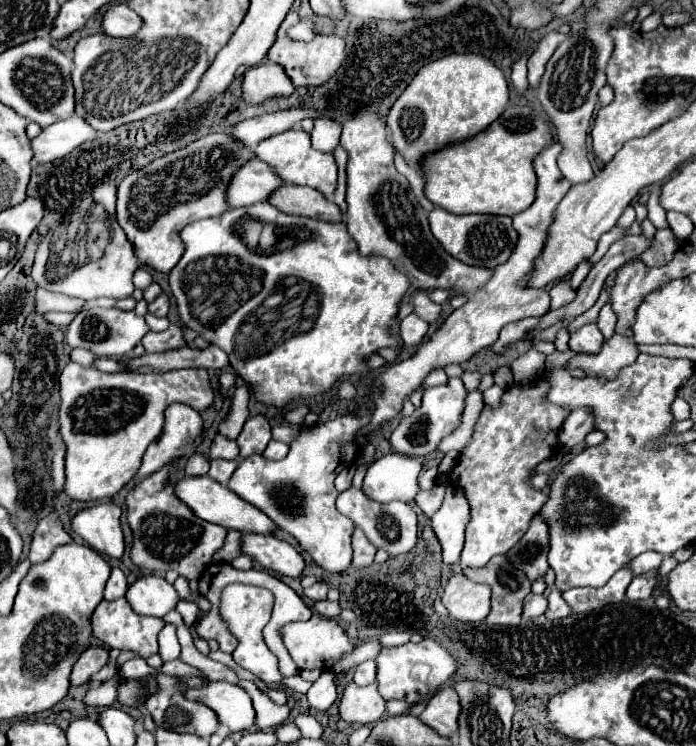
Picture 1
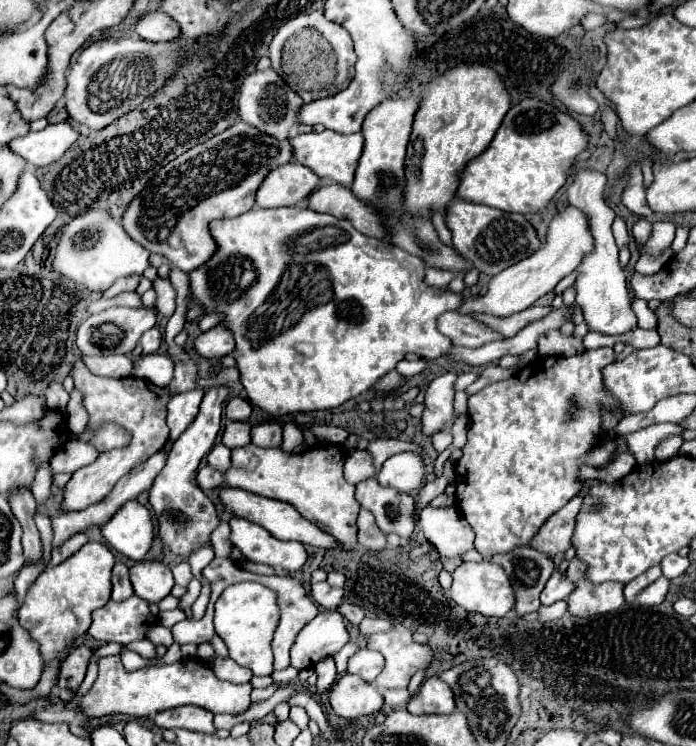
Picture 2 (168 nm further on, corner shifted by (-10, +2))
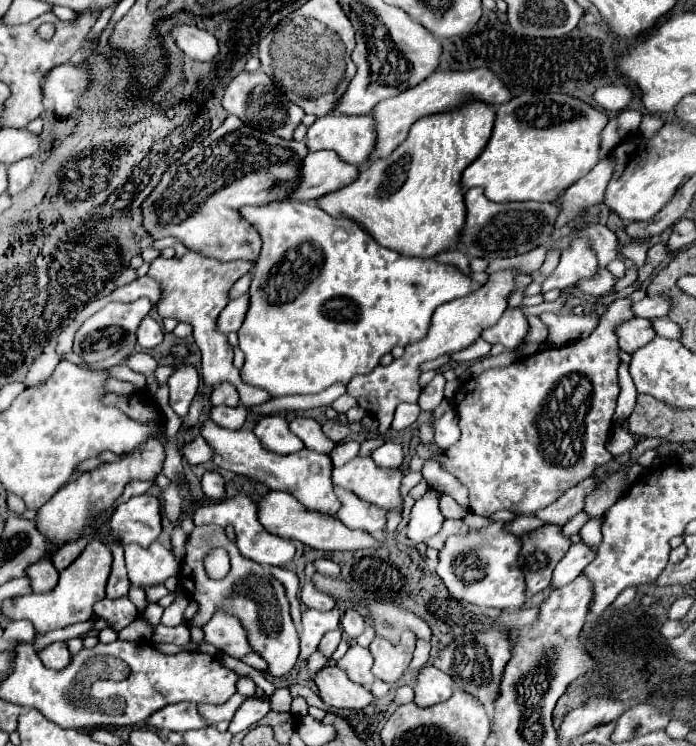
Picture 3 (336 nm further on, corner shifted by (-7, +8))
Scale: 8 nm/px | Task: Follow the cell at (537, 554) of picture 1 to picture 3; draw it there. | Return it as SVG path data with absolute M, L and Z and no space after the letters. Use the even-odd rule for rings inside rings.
M589 477L587 481L581 481L579 485L571 487L563 497L559 497L559 501L551 503L547 509L541 509L537 513L537 519L541 519L543 523L549 523L549 525L563 527L579 511L583 511L583 499L593 489L595 489L595 479L593 477Z

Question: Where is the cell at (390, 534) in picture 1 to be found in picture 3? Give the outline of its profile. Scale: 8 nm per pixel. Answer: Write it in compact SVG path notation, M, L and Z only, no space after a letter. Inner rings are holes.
M355 457L347 465L333 469L335 485L355 493L379 509L397 513L403 509L403 497L399 493L401 477L399 469L379 469L371 457Z

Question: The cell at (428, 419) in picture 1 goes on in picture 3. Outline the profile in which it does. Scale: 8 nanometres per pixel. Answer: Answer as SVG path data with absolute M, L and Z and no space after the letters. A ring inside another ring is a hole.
M437 373L433 381L421 391L421 397L417 401L421 411L435 411L443 401L443 389L445 389L445 377L443 373Z

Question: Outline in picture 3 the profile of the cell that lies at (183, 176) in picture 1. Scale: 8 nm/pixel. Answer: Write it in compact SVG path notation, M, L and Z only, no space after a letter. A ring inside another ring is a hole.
M229 115L205 141L193 145L179 161L167 167L159 185L141 205L143 227L153 241L175 237L189 251L197 251L203 257L255 261L259 235L251 225L239 221L239 209L243 205L283 201L287 187L299 177L299 161L305 155L305 143L257 131L239 117Z

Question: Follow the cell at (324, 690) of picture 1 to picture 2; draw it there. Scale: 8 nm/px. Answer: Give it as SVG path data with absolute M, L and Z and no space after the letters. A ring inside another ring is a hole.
M330 657L330 659L320 659L320 661L314 665L314 671L316 671L316 675L318 675L318 681L316 681L318 693L330 691L330 687L332 687L334 681L338 679L334 659L332 659L332 657Z

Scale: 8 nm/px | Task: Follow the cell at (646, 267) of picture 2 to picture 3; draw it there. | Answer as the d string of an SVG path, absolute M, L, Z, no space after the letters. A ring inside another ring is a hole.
M629 297L617 299L608 305L589 339L565 347L547 347L523 357L525 361L517 361L503 369L489 369L481 377L459 387L455 407L459 415L461 439L445 453L437 453L437 447L429 449L423 445L417 447L417 453L423 459L429 459L433 453L433 457L439 459L441 465L469 489L469 509L475 515L489 517L503 509L513 511L515 515L535 515L539 509L545 509L559 499L567 489L591 477L599 465L605 465L613 457L605 449L605 441L611 431L611 417L621 391L617 379L619 345L615 325L631 319L627 317L629 305ZM537 423L545 423L545 439L541 437Z

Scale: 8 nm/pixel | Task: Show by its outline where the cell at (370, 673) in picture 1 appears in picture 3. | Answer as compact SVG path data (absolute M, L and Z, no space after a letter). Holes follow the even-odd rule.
M351 645L349 651L345 653L345 657L337 661L337 665L351 677L351 681L355 681L363 687L367 687L375 681L375 677L371 673L373 657L371 657L369 649L361 647L361 645Z

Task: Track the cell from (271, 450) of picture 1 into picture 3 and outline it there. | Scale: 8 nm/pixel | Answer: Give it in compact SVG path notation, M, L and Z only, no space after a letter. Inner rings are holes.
M297 417L289 423L289 429L305 443L307 449L317 451L317 453L331 453L331 449L335 447L335 443L323 433L321 423L317 423L315 419L305 419L305 417Z

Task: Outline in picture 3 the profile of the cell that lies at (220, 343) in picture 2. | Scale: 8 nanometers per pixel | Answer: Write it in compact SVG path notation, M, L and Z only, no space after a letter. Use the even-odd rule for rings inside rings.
M243 295L235 301L229 301L227 307L221 311L221 315L217 319L217 329L225 335L229 335L233 331L239 331L243 319L245 319L247 307L249 307L249 295Z

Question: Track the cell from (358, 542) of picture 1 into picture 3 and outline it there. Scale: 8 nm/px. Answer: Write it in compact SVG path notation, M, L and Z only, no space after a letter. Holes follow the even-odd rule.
M337 487L337 493L343 501L341 509L339 509L339 519L351 527L351 529L361 529L367 533L377 533L385 529L385 513L383 509L379 509L377 505L371 505L355 495L351 495L349 491Z

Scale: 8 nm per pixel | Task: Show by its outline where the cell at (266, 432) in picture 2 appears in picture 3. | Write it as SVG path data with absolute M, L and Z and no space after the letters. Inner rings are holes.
M281 415L261 417L255 425L255 435L263 441L263 445L267 445L267 449L281 453L281 455L289 455L305 447L303 441L289 431L287 421Z

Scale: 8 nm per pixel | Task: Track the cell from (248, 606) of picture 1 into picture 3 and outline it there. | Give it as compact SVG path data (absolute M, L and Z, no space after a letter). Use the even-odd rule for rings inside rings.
M219 609L211 617L211 621L203 627L203 633L205 633L207 643L211 643L217 651L229 657L241 659L253 653L253 647L249 645L247 631L243 629L241 621L223 609Z

